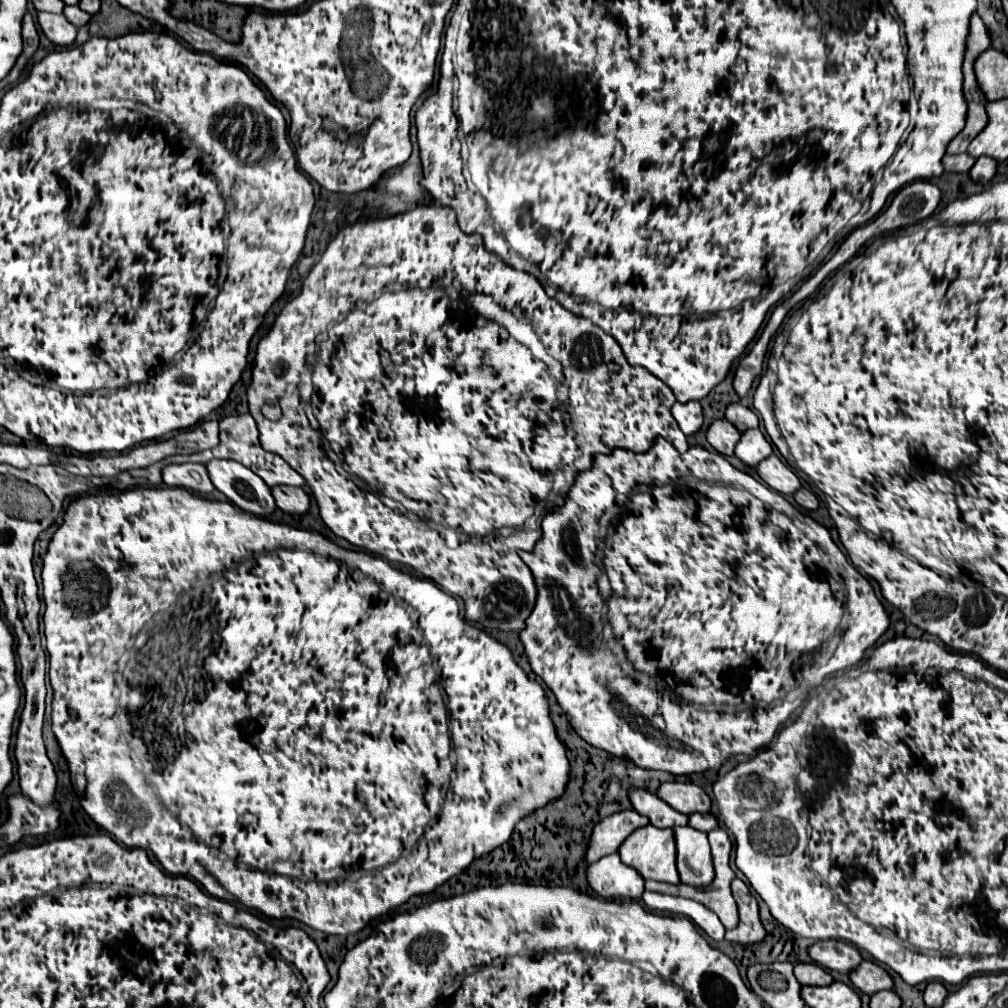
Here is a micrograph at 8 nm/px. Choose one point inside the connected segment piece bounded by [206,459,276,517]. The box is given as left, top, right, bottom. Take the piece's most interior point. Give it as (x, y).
(244, 488)

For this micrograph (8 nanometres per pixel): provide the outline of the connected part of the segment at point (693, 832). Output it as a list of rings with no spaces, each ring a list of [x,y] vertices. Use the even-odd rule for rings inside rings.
[[[686,825],[674,827],[676,835],[676,865],[680,881],[692,887],[704,887],[714,879],[712,851],[706,833]]]

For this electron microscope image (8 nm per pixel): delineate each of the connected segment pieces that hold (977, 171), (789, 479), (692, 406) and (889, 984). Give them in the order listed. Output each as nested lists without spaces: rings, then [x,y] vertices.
[[[978,157],[976,159],[976,165],[970,171],[970,177],[974,181],[986,185],[996,175],[996,167],[998,167],[998,161],[996,159],[992,159],[992,157]]]
[[[776,455],[762,459],[756,467],[756,473],[762,477],[762,481],[768,483],[768,487],[772,487],[774,491],[778,491],[782,495],[792,495],[792,491],[796,491],[800,487],[798,477]]]
[[[688,401],[688,403],[674,403],[672,405],[672,415],[684,435],[692,435],[700,429],[702,425],[702,407],[698,401]]]
[[[862,961],[860,967],[850,973],[850,981],[854,983],[854,987],[868,995],[874,995],[876,991],[884,989],[894,991],[894,979],[888,975],[888,971],[884,971],[880,965],[872,961]]]

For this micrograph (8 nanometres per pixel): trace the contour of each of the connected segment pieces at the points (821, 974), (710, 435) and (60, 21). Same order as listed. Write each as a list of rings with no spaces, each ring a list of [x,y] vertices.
[[[798,963],[794,967],[794,975],[800,985],[830,985],[834,981],[832,975],[816,963]]]
[[[716,419],[706,431],[708,443],[722,455],[734,455],[734,445],[740,439],[740,431],[728,419]]]
[[[38,13],[38,23],[44,31],[44,35],[56,43],[56,45],[72,45],[76,39],[76,27],[64,17],[64,15],[56,15],[56,13]]]

